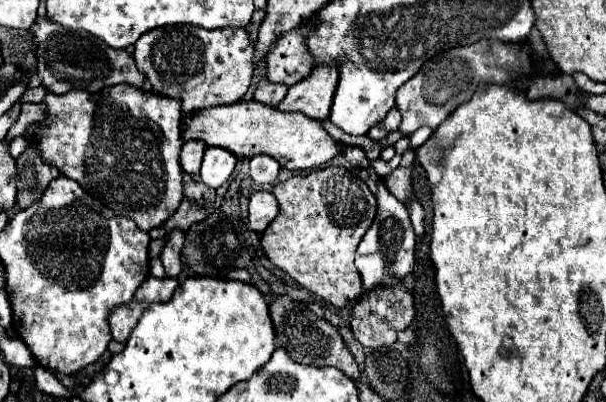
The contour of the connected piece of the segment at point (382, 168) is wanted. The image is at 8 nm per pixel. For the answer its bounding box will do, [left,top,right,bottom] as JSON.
[371,155,401,177]

